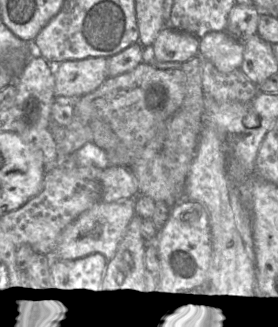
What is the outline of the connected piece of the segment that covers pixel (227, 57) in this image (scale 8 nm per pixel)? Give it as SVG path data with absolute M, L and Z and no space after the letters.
M226 30L210 32L199 41L199 56L213 63L220 72L229 73L240 68L244 42Z

